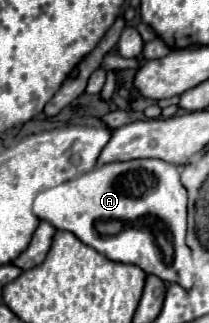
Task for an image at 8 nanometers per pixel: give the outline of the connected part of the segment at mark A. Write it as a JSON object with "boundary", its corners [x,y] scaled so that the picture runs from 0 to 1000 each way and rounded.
{"boundary":[[[617,495],[493,508],[196,594],[158,625],[158,663],[244,687],[273,712],[349,718],[397,755],[541,811],[646,817],[789,873],[914,892],[923,805],[914,774],[885,762],[895,588],[856,557],[856,520],[809,502]]]}

